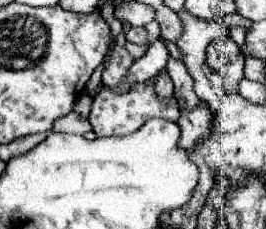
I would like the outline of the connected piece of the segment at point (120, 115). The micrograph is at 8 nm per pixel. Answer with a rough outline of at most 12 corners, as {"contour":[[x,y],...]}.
{"contour":[[115,47],[93,97],[89,121],[97,137],[127,135],[149,119],[179,121],[175,97],[137,83],[125,93],[133,65]]}

